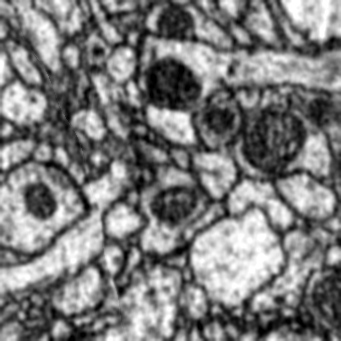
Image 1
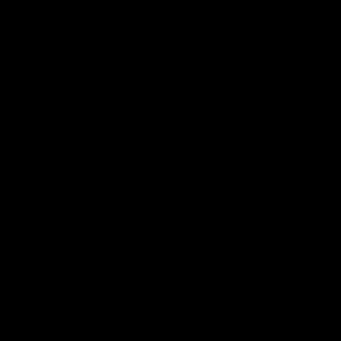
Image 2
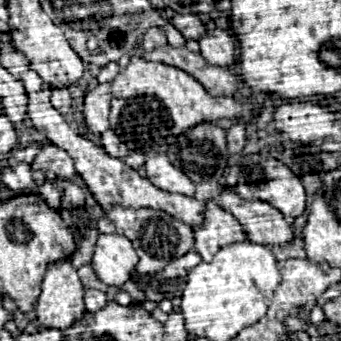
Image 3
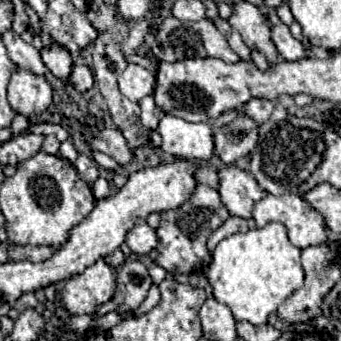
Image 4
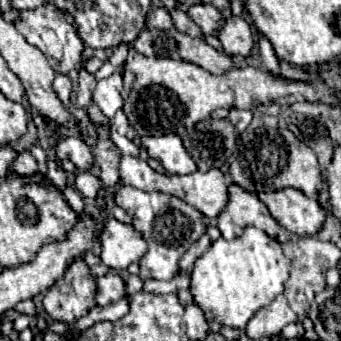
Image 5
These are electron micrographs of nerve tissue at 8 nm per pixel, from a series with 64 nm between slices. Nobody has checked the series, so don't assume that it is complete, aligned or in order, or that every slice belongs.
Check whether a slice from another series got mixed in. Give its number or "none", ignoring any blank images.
none

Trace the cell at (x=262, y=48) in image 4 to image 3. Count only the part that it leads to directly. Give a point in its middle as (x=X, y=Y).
(x=192, y=27)

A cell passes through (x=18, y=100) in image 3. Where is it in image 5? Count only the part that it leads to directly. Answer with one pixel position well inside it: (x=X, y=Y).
(x=8, y=83)

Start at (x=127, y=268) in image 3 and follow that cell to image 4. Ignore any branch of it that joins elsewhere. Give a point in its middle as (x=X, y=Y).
(x=142, y=239)

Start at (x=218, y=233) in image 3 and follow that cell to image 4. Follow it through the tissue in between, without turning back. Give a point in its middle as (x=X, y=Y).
(x=305, y=226)

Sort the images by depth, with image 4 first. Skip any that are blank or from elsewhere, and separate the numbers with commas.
4, 1, 5, 3

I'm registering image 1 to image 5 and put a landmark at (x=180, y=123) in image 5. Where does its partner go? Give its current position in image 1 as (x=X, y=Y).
(x=189, y=99)

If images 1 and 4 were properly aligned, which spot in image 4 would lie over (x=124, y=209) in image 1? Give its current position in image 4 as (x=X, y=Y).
(x=143, y=227)

